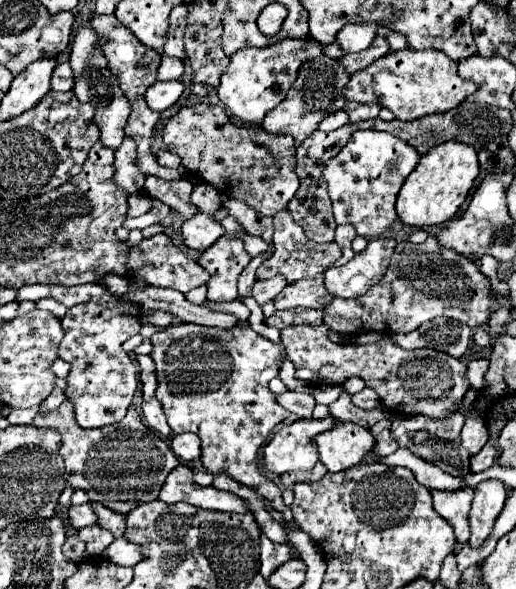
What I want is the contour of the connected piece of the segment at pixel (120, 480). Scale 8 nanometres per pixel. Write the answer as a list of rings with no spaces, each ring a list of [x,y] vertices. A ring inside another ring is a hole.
[[[65,400],[59,408],[51,410],[45,416],[37,414],[33,424],[47,426],[59,432],[61,436],[59,454],[65,464],[65,480],[73,488],[85,490],[89,500],[101,502],[103,506],[115,512],[127,514],[141,502],[155,500],[159,496],[159,488],[163,486],[167,474],[179,466],[179,460],[171,452],[169,444],[143,424],[141,414],[133,406],[119,424],[103,426],[97,430],[85,430],[87,436],[79,432],[73,404],[69,400]],[[89,432],[93,438],[89,438]]]

